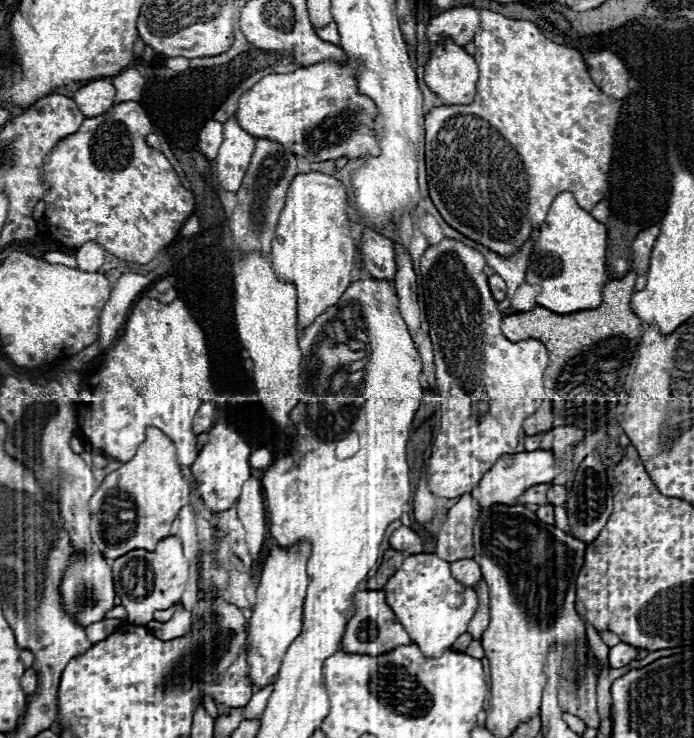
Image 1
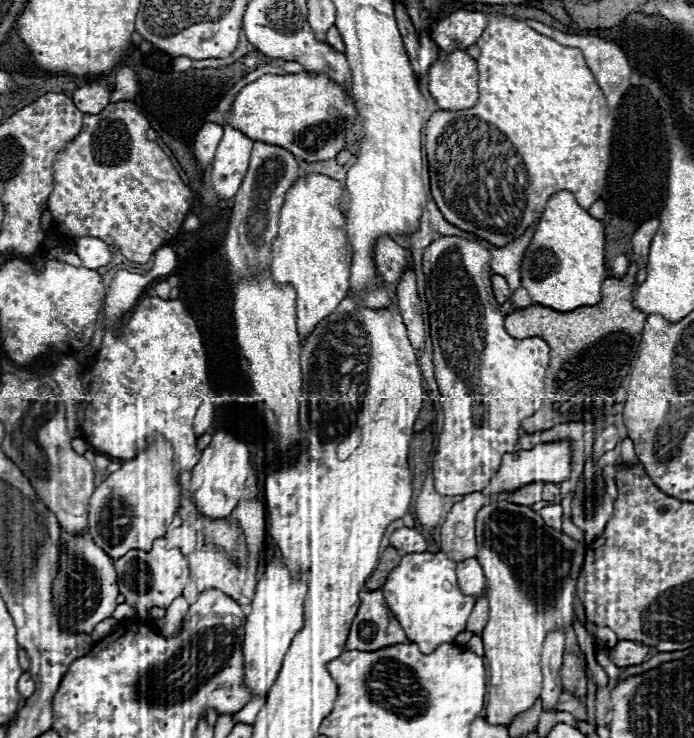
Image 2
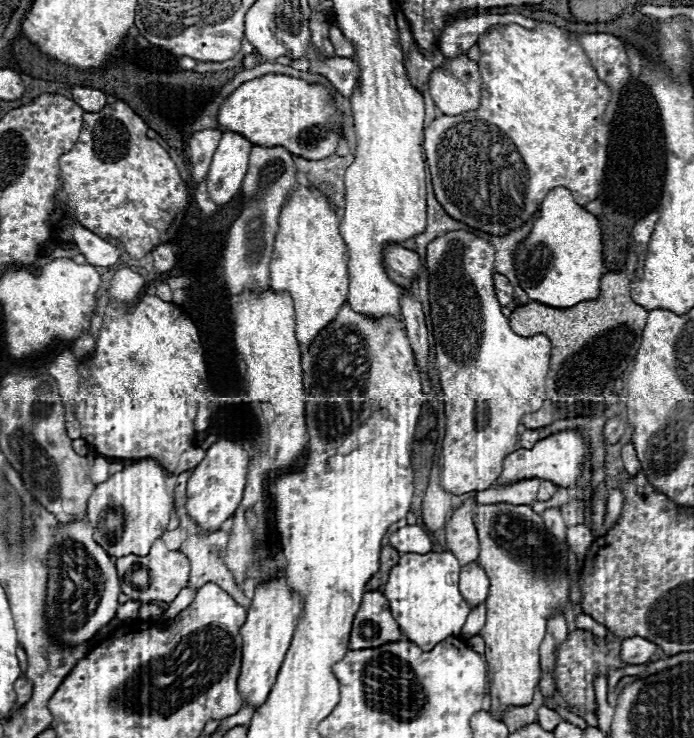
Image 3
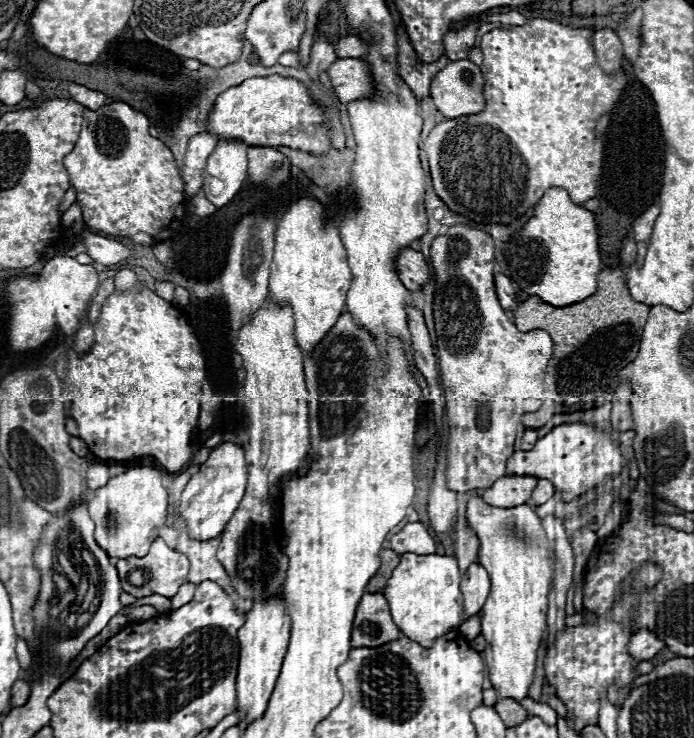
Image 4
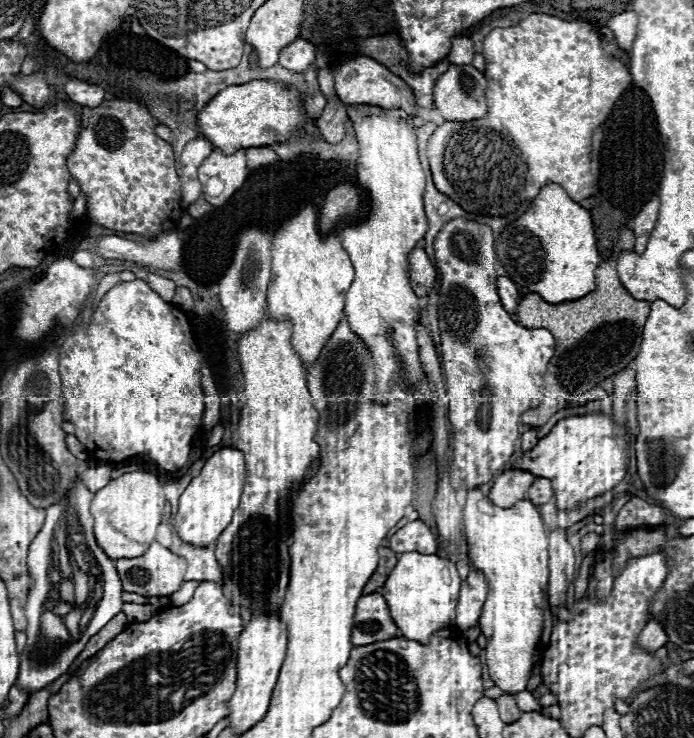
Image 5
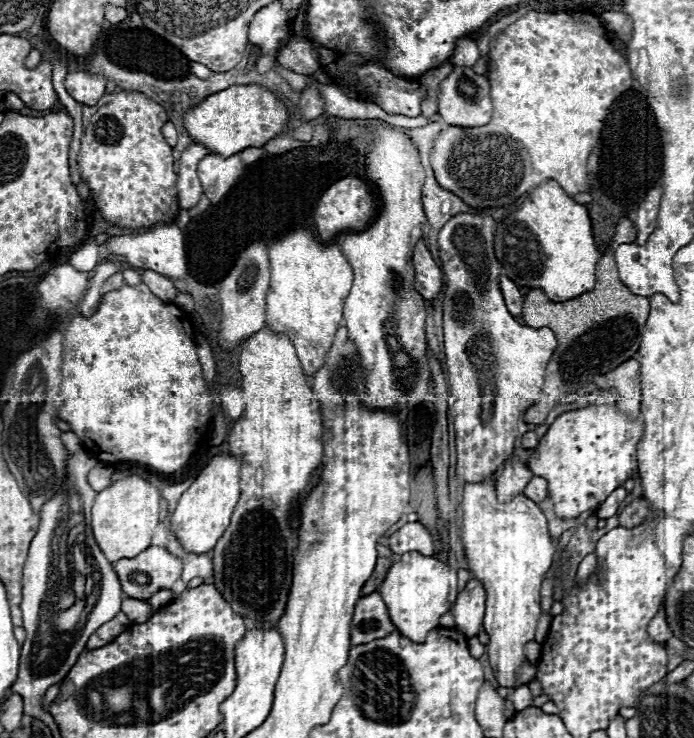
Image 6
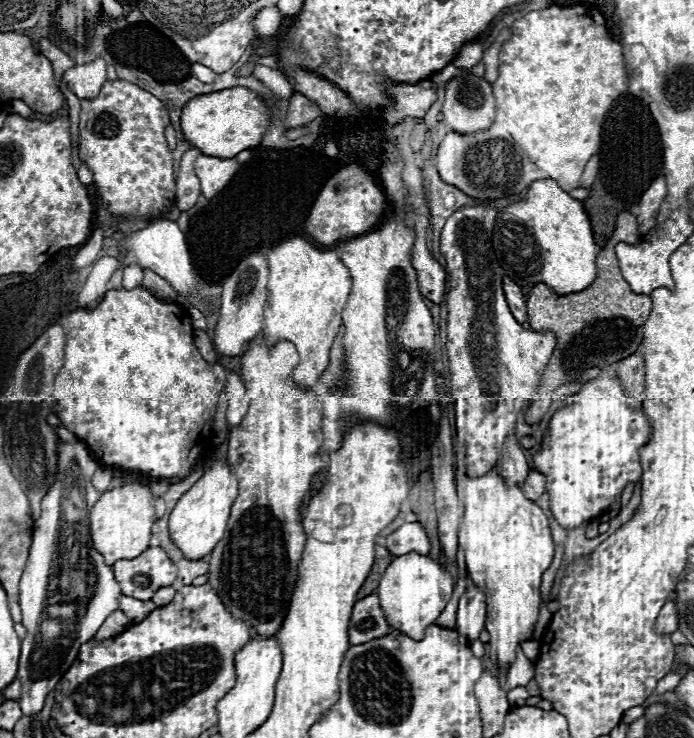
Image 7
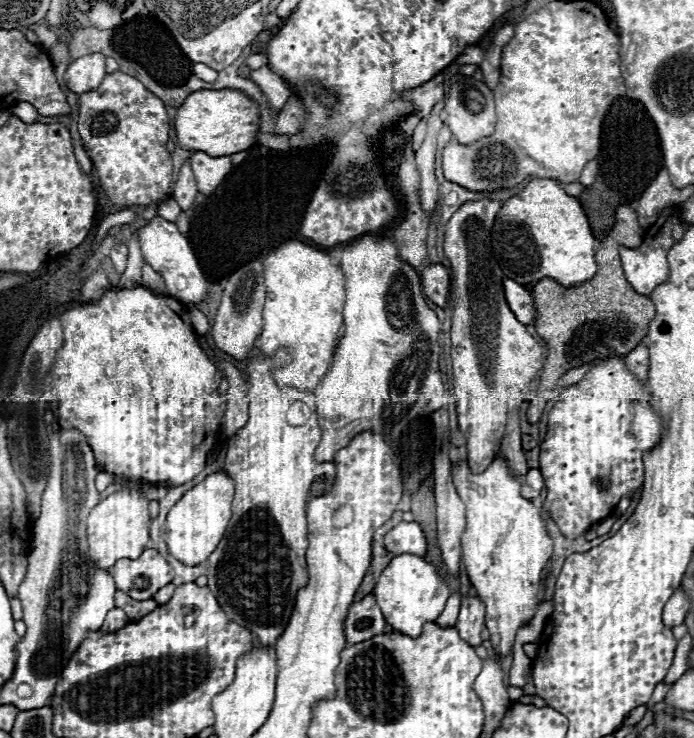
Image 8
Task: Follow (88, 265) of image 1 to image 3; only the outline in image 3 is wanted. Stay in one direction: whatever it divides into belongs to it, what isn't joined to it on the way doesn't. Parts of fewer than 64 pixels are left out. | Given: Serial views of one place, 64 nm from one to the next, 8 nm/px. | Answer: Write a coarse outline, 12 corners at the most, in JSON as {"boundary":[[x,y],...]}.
{"boundary":[[70,222],[88,264],[106,268],[122,252],[108,240]]}

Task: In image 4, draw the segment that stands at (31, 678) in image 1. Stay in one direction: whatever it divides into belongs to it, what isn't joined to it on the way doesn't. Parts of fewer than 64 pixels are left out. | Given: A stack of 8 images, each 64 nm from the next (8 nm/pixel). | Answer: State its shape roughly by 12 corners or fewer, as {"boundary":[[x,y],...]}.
{"boundary":[[18,680],[12,686],[12,708],[24,706],[30,684]]}

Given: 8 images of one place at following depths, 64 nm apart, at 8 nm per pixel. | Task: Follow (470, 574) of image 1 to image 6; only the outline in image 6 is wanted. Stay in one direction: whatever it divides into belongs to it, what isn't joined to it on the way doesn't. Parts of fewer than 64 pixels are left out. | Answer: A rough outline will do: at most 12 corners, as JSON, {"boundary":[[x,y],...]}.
{"boundary":[[470,580],[454,604],[456,628],[466,638],[480,632],[486,592]]}

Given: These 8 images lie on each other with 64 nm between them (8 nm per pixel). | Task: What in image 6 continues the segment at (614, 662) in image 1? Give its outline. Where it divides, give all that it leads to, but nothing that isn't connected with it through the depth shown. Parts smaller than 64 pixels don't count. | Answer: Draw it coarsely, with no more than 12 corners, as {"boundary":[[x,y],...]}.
{"boundary":[[660,610],[648,624],[648,636],[666,642],[672,630],[666,610]]}

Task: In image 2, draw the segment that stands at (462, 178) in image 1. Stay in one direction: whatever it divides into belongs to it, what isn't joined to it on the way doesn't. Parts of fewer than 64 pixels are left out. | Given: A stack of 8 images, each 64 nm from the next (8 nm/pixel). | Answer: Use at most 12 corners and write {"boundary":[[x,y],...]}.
{"boundary":[[508,16],[472,110],[426,122],[444,218],[504,246],[601,198],[614,114],[578,48]]}

